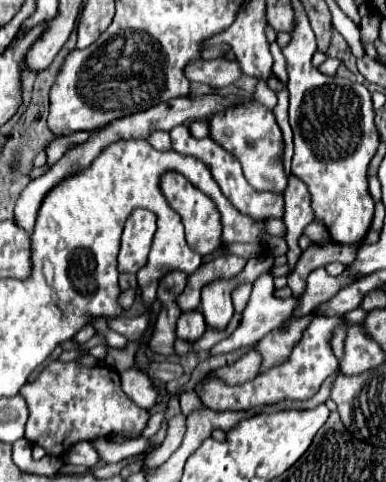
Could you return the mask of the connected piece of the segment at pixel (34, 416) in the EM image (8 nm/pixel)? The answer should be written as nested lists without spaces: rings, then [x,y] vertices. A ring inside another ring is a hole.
[[[79,360],[49,362],[33,382],[21,388],[21,396],[29,404],[25,438],[31,444],[43,446],[51,456],[61,456],[79,440],[111,436],[113,432],[137,436],[149,420],[149,412],[125,396],[117,372],[111,372],[111,368],[105,366],[89,368]]]

